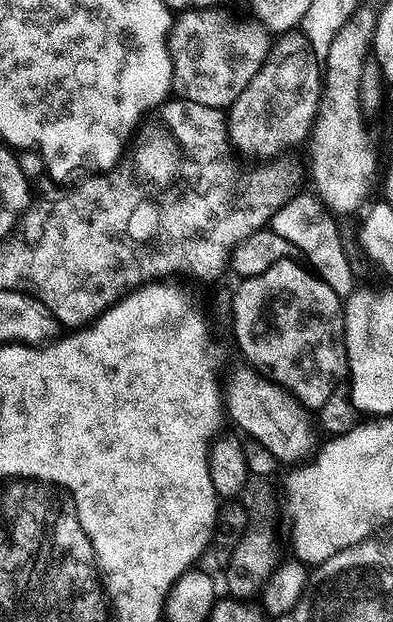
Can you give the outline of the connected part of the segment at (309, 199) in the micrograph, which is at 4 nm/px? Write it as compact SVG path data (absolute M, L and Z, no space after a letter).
M296 194L275 213L270 222L270 227L276 235L286 239L293 250L304 255L303 260L314 273L323 279L341 299L348 298L356 290L356 278L351 271L351 258L347 257L340 233L335 223L337 220L330 216L318 197Z

